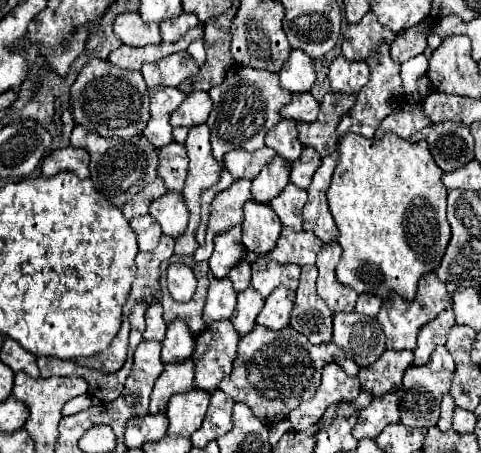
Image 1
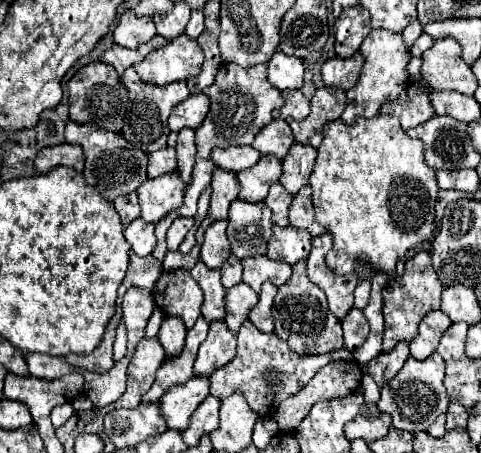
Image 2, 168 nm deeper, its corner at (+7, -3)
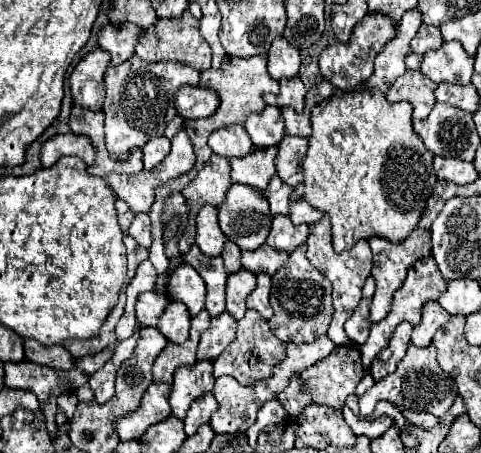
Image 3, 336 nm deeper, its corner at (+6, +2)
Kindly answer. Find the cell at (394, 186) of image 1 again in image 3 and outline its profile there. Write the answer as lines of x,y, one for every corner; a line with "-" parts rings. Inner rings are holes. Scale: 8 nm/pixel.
340,91
332,99
320,103
312,111
312,135
302,161
304,169
304,199
330,215
332,247
336,253
348,251
360,239
382,237
390,243
402,243
414,227
418,227
426,199
434,189
436,175
432,169
434,155
424,147
422,139
412,129
412,105
388,103
380,91

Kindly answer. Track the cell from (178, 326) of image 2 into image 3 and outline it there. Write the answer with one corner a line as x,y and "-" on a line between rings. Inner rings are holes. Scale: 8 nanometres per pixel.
170,301
160,315
158,331
170,341
170,343
184,343
188,339
190,331
190,313
184,303

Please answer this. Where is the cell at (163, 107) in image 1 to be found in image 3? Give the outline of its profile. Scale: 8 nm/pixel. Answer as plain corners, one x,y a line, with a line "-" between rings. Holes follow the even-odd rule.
136,55
118,67
106,71
106,145
114,159
124,159
128,149
142,149
150,139
162,137
168,123
176,117
174,93
182,85
198,85
200,73
180,63
146,63

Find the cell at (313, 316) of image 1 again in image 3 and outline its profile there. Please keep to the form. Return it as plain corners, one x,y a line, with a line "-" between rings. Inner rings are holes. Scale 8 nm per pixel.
306,245
294,249
286,261
286,265
272,275
272,291
270,305
274,309
272,319
268,321
274,335
286,343
302,345
312,343
318,335
326,335
328,325
332,321
332,285
330,281
318,273
316,267
306,259

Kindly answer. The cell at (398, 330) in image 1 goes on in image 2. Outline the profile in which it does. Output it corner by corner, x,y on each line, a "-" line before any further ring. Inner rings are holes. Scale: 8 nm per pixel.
419,252
417,256
413,256
411,260
407,260
405,264
405,272
403,276
399,276
397,280
391,280
383,292
385,298
385,332
383,332
383,352
389,352
397,342
405,340
411,342
417,336
417,326
421,322
421,318
429,312
429,310
437,310
439,308
439,300
441,300
441,282
431,266
431,256
429,252

